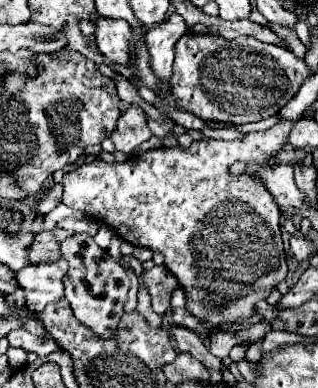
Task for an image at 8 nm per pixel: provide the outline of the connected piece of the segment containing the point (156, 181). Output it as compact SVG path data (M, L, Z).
M280 121L266 131L246 133L240 141L202 139L194 141L188 149L180 145L158 147L124 163L108 165L106 161L90 159L64 175L62 203L106 223L134 247L146 247L152 253L164 255L164 267L178 279L186 293L188 313L200 319L212 333L236 333L232 325L256 315L256 303L266 299L284 281L288 265L280 237L280 209L274 205L274 197L254 173L246 171L240 177L232 177L230 167L234 163L274 165L272 157L288 143L292 125L294 121Z

